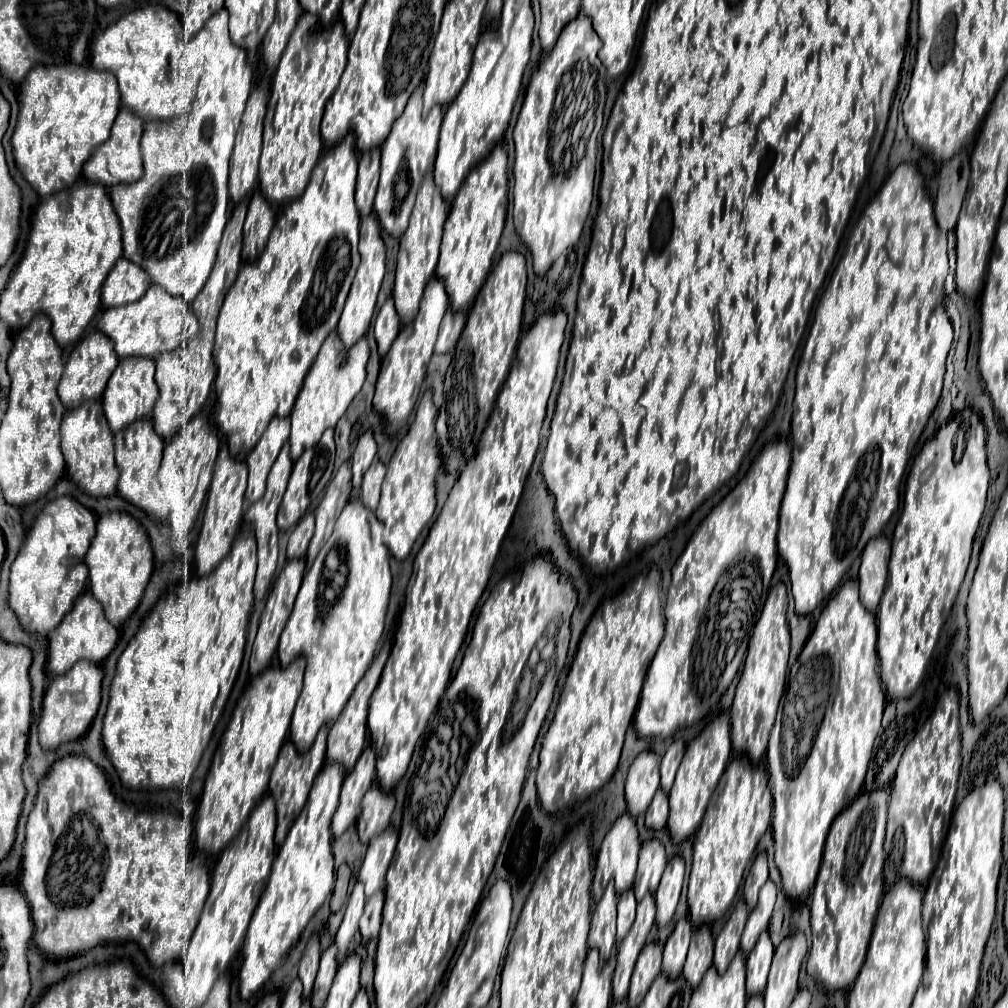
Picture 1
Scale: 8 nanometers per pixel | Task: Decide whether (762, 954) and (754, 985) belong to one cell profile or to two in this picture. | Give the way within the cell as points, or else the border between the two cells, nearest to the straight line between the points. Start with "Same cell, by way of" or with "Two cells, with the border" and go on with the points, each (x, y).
Same cell, by way of (756, 963)

